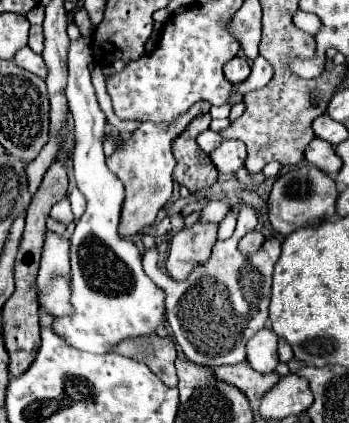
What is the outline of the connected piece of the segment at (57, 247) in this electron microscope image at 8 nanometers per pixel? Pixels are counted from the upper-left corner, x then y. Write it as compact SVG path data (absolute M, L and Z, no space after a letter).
M47 231L41 267L37 277L39 305L45 313L61 319L73 313L71 307L71 263L69 263L69 239Z

